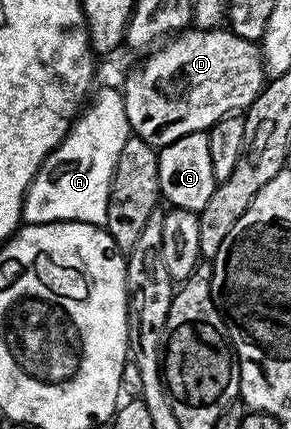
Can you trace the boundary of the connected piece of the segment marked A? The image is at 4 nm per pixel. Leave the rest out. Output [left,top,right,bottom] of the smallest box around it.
[20,87,132,227]

